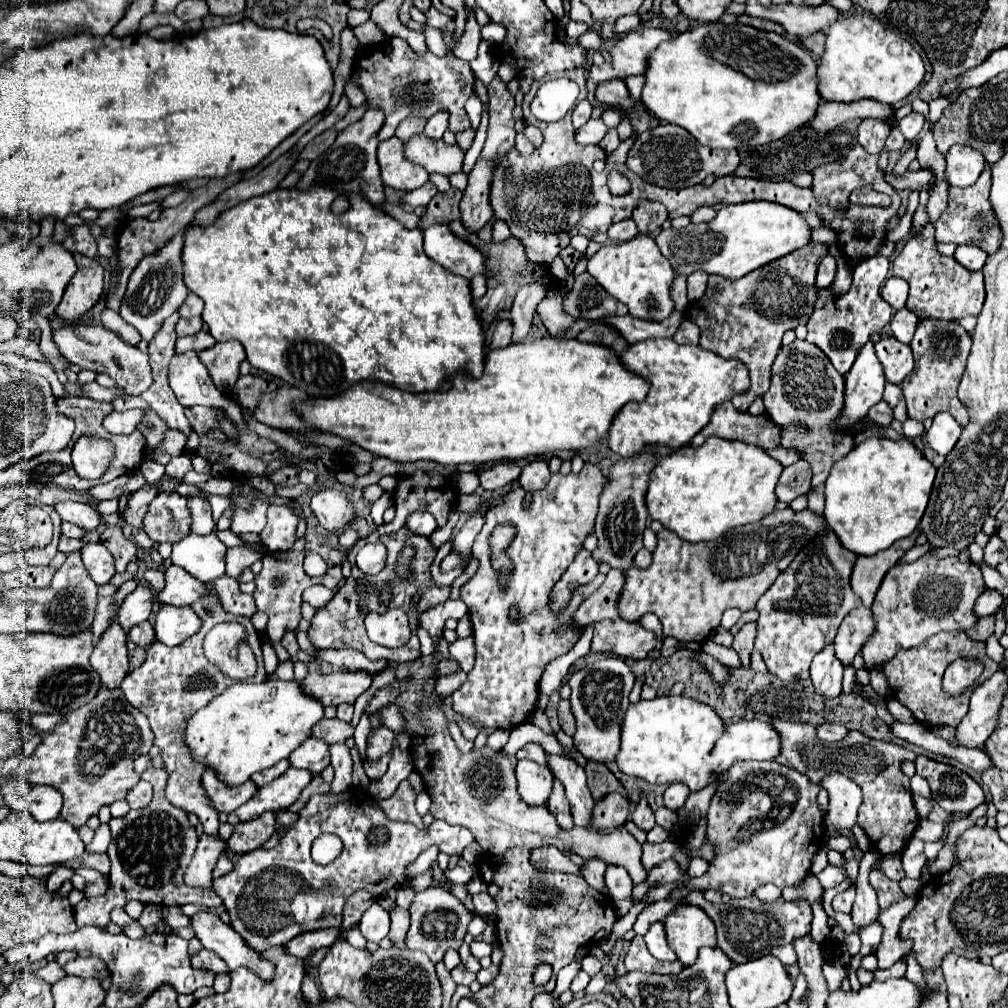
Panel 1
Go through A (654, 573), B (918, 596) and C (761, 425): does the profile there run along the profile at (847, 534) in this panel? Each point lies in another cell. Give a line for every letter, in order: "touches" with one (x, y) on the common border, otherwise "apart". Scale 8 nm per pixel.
A: touches (825, 521)
B: apart
C: apart

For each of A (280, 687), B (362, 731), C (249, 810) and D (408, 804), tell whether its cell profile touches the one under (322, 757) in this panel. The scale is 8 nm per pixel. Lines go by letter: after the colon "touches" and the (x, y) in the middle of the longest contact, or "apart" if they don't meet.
A: touches (299, 746)
B: apart
C: touches (302, 769)
D: apart

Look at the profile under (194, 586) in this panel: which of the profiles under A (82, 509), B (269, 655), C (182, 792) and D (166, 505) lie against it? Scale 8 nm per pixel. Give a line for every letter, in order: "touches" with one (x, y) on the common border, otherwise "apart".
A: apart
B: apart
C: touches (202, 598)
D: apart

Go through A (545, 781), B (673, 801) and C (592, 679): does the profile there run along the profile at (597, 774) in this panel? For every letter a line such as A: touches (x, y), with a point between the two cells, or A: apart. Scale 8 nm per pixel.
A: apart
B: apart
C: touches (595, 761)

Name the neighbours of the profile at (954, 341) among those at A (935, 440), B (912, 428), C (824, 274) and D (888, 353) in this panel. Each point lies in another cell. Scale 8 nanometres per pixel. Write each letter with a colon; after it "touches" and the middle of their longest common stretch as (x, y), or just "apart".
A: touches (950, 414)
B: touches (916, 419)
C: apart
D: touches (913, 364)

